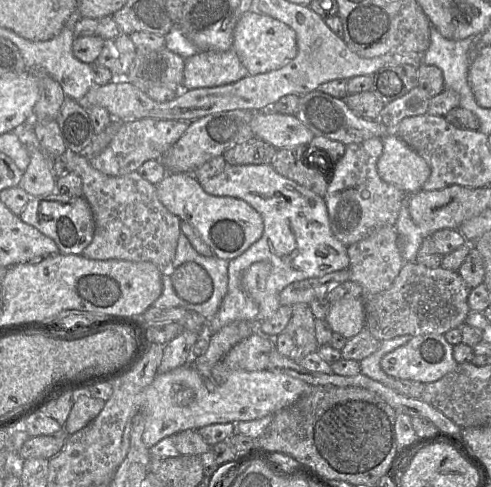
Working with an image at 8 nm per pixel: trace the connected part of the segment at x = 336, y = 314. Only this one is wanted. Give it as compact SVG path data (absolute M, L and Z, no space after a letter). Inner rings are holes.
M353 297L332 303L326 320L333 332L351 339L365 328L363 298Z

